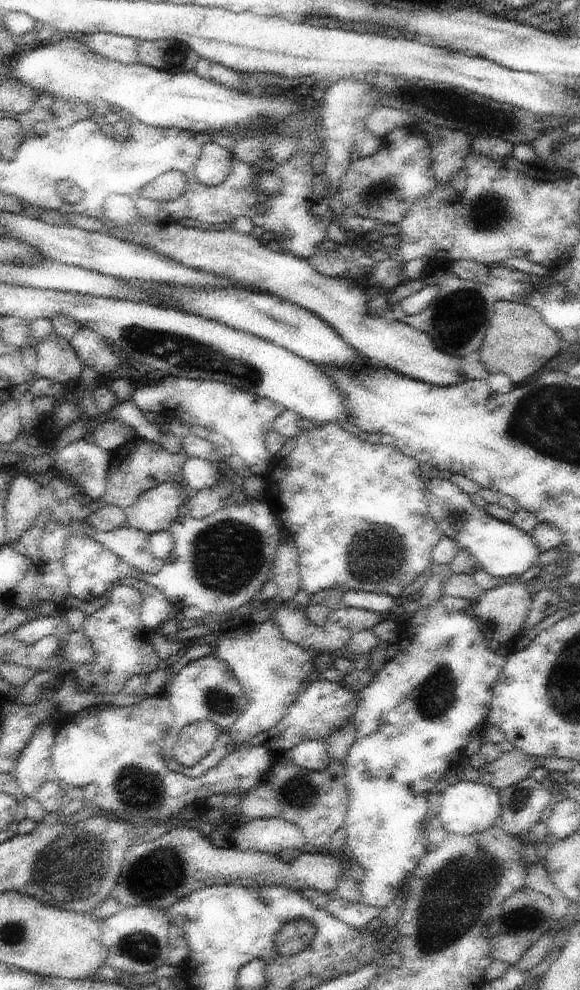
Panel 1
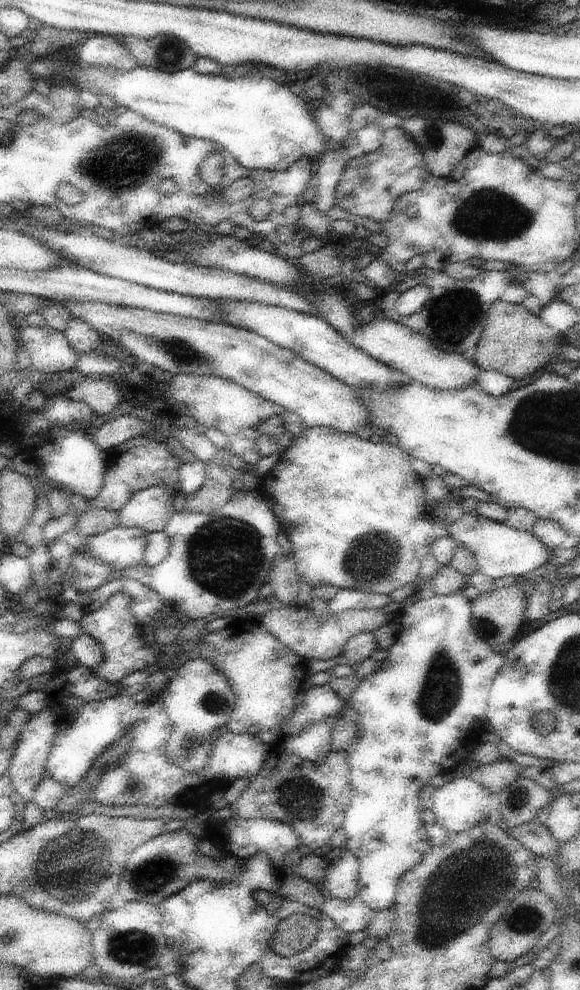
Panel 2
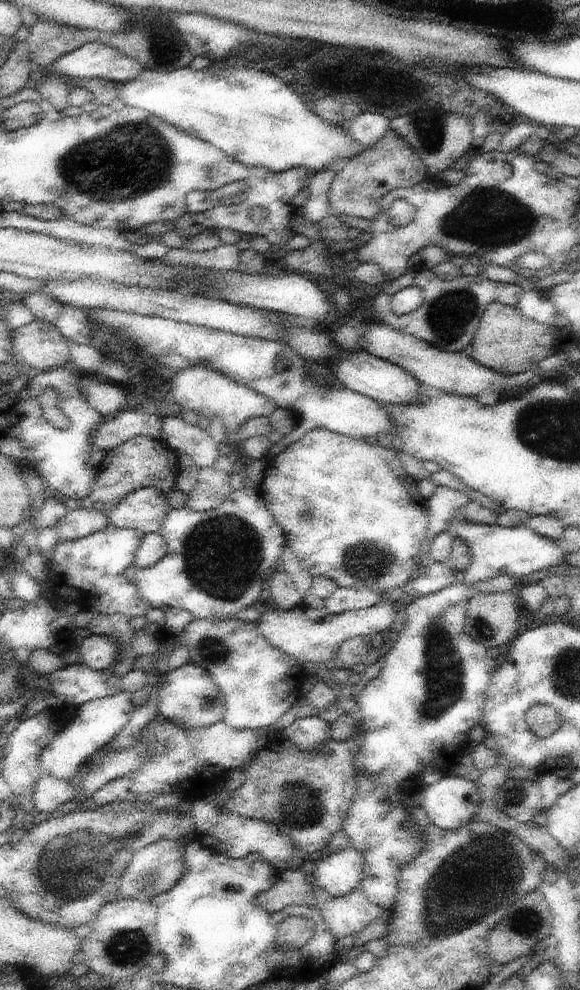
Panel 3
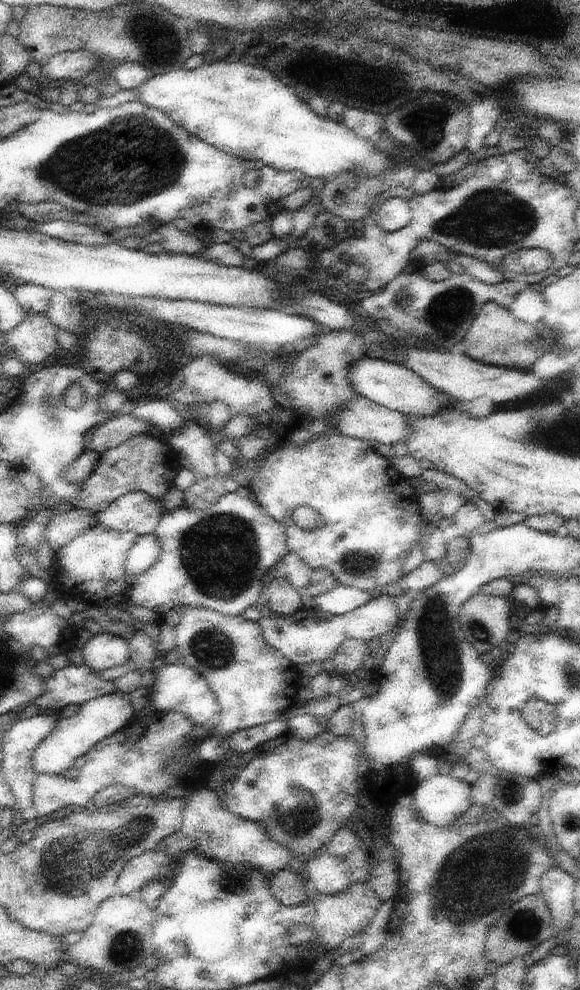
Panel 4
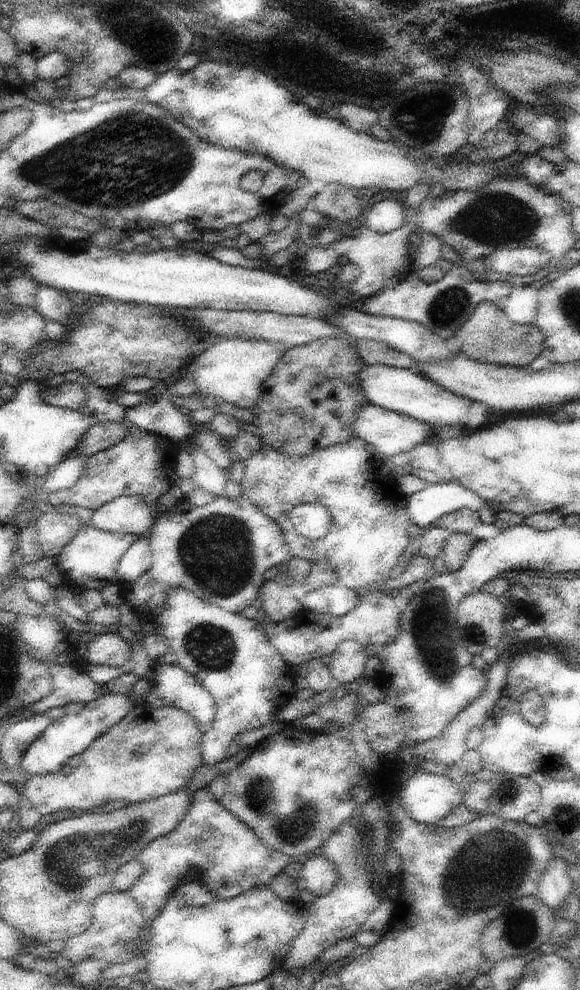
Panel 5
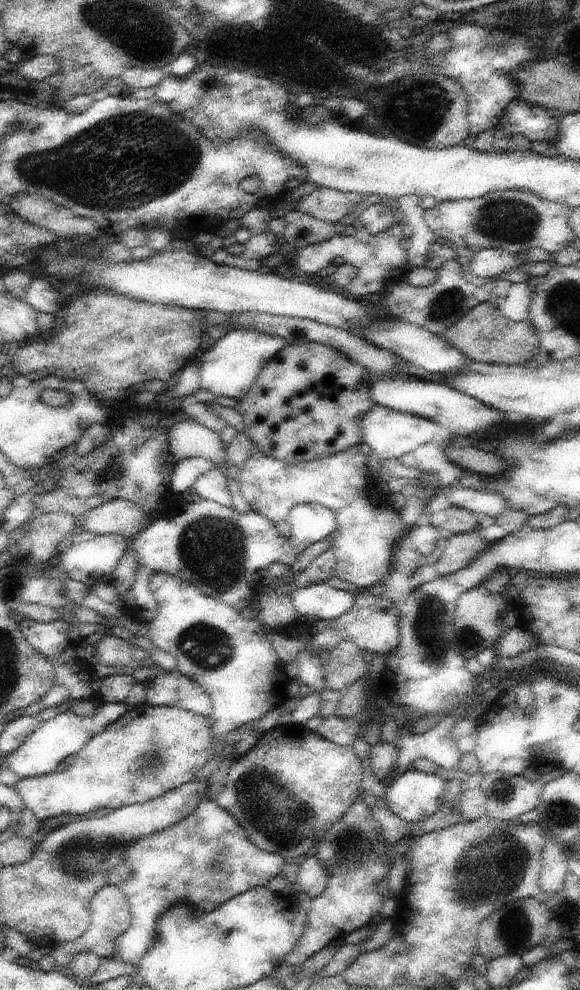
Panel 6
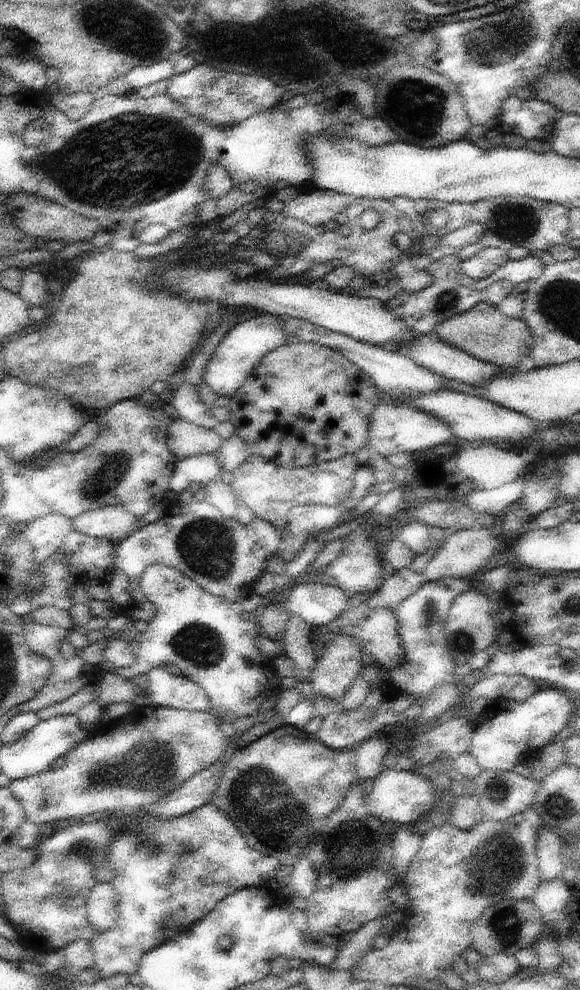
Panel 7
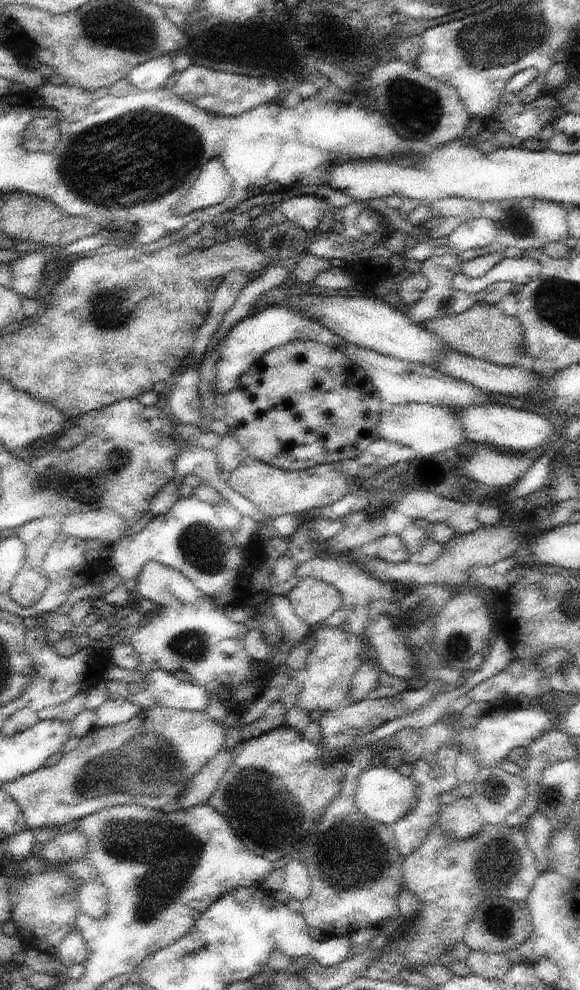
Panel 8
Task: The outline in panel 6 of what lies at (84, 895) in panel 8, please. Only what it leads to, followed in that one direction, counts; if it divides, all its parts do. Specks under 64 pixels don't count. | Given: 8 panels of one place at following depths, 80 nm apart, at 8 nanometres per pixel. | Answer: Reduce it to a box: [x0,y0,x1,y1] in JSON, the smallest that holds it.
[51,885,132,968]

